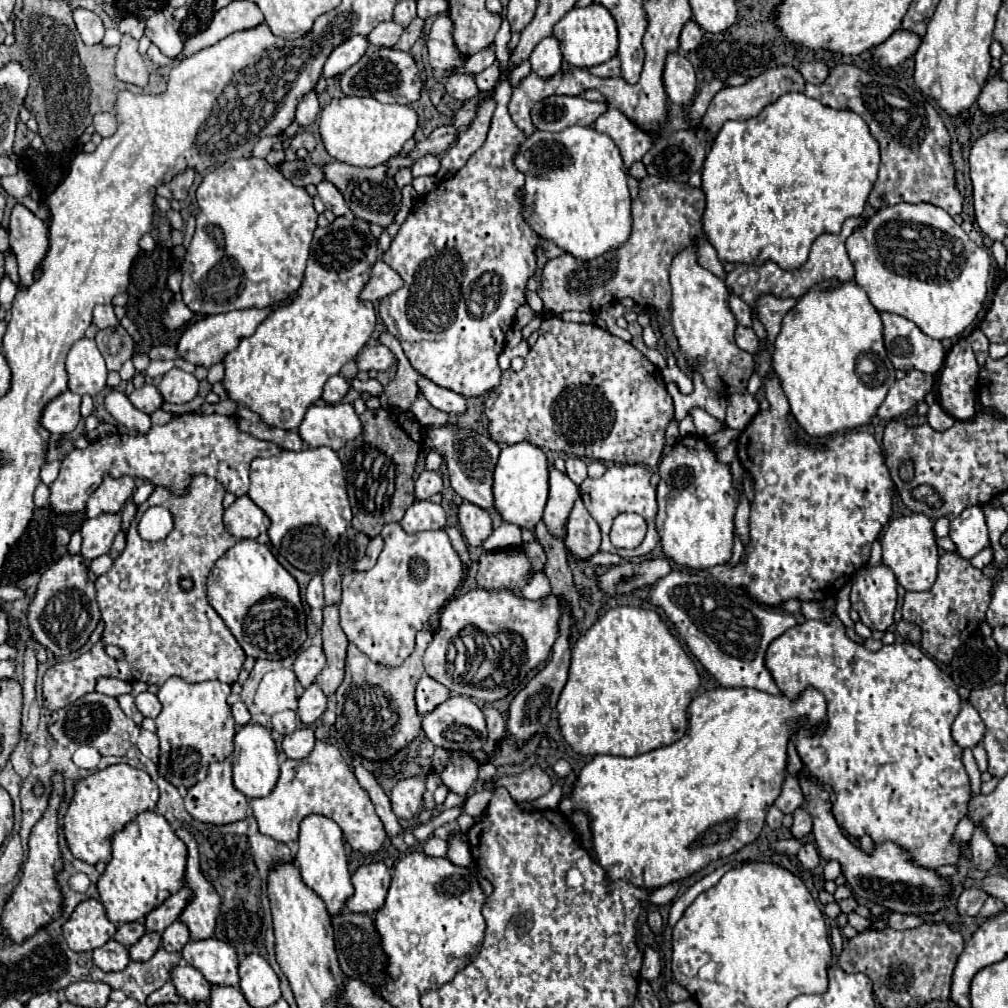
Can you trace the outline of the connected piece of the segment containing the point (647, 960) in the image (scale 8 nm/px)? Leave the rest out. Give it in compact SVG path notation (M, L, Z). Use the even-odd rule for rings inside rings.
M647 947L645 949L645 955L643 955L643 967L641 967L641 979L645 981L653 981L657 979L661 973L661 963L659 963L659 955L655 949Z

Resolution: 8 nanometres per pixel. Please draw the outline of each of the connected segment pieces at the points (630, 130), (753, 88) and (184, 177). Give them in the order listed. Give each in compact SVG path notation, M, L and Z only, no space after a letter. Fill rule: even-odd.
M609 109L607 115L601 115L595 121L595 129L599 133L609 135L613 143L619 147L625 169L629 169L633 161L641 161L655 141L653 135L635 127L635 123L631 123L621 111L615 111L615 109Z
M775 67L775 69L769 69L769 71L761 73L759 77L753 77L749 83L745 83L741 87L725 87L723 91L719 91L713 97L707 113L703 115L701 127L707 129L711 135L717 135L727 119L751 119L763 107L767 107L767 103L773 103L775 99L779 99L781 95L791 93L791 91L799 91L799 93L805 91L803 75L795 67Z
M187 169L187 171L183 171L183 173L179 173L177 177L173 177L169 183L161 185L161 187L157 189L157 195L165 197L165 199L169 199L169 201L173 201L173 199L183 201L183 199L187 199L189 187L193 185L193 177L195 177L195 173L193 173L191 169Z

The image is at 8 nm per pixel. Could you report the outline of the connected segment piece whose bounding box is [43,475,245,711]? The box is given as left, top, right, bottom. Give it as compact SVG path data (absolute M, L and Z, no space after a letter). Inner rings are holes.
M197 475L189 485L187 495L177 497L167 489L157 487L151 497L137 507L135 519L127 531L125 551L113 563L113 569L95 581L97 603L105 623L103 639L77 659L59 661L45 671L43 705L47 709L57 711L85 693L95 691L95 681L99 677L155 685L163 685L173 675L187 683L217 679L231 685L237 681L245 653L205 597L205 583L211 567L223 551L237 543L223 527L223 495L225 489L221 483L215 483L215 479L207 475ZM151 505L169 509L175 519L173 531L157 543L143 541L137 533L137 523ZM181 577L193 579L195 587L189 593L179 589ZM105 645L117 645L123 651L123 659L109 657Z

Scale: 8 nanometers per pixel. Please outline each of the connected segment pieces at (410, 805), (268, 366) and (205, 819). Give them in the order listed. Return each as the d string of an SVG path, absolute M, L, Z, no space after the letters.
M407 777L401 779L393 793L391 793L391 809L401 819L413 819L423 805L423 791L425 779L421 777Z
M335 217L327 227L317 227L311 241L311 253L305 269L301 287L297 289L291 303L275 307L271 315L257 327L251 337L241 339L239 347L225 357L225 379L223 385L235 403L249 407L259 413L267 425L279 429L297 429L309 405L321 399L323 385L331 375L337 375L347 361L371 339L377 323L375 307L371 301L361 301L359 293L369 283L371 267L379 261L377 237L373 237L369 223L357 217Z
M225 759L223 763L213 763L209 767L207 777L187 791L185 809L193 819L201 823L211 823L211 825L235 823L247 815L247 797L241 791L237 791L231 781L231 761L229 759Z

